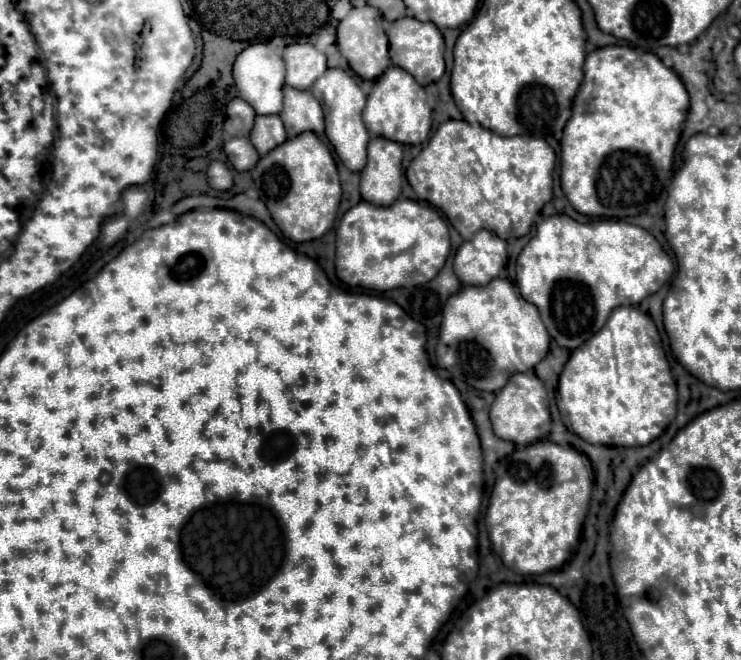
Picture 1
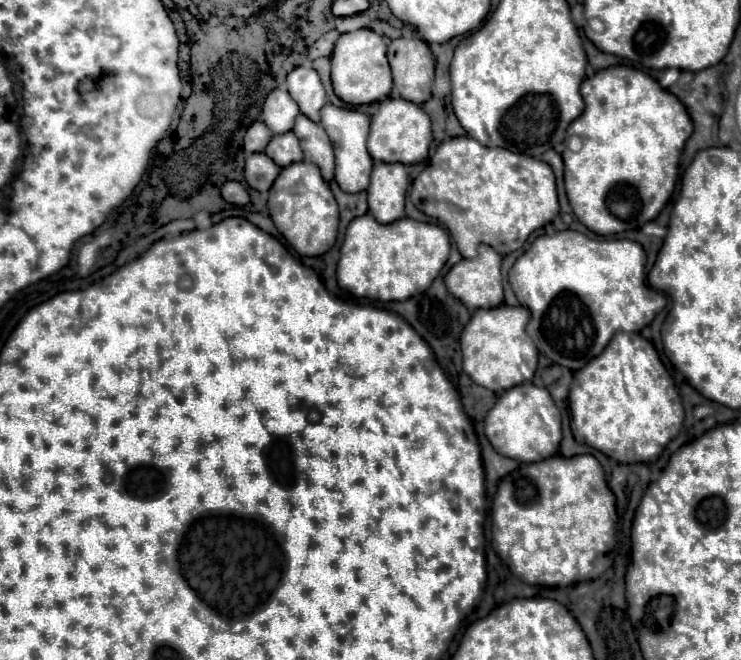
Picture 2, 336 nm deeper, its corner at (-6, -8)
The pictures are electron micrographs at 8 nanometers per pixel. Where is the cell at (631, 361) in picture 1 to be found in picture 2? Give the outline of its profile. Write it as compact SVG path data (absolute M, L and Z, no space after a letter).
M616 332L600 356L590 360L584 368L572 372L573 382L568 400L570 426L576 441L592 446L622 464L636 464L654 460L666 448L666 444L678 436L684 422L680 394L672 382L672 376L660 362L658 352L642 334Z

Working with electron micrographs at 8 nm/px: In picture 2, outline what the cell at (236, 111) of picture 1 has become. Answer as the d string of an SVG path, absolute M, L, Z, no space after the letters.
M254 122L244 136L244 152L262 152L266 148L266 144L270 142L272 132L266 128L264 122Z

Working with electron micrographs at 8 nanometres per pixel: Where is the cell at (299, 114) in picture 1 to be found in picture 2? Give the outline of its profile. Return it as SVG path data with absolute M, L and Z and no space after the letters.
M298 114L292 132L298 136L302 144L304 160L318 164L318 168L322 170L322 176L326 176L326 180L330 182L334 178L334 150L326 130L320 124L306 118L304 114Z

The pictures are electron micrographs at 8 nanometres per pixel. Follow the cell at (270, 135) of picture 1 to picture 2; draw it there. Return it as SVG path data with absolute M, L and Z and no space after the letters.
M294 132L274 134L264 152L278 166L286 166L286 164L294 164L294 162L302 160L302 150L300 150L300 144L298 144L298 138L294 136Z

